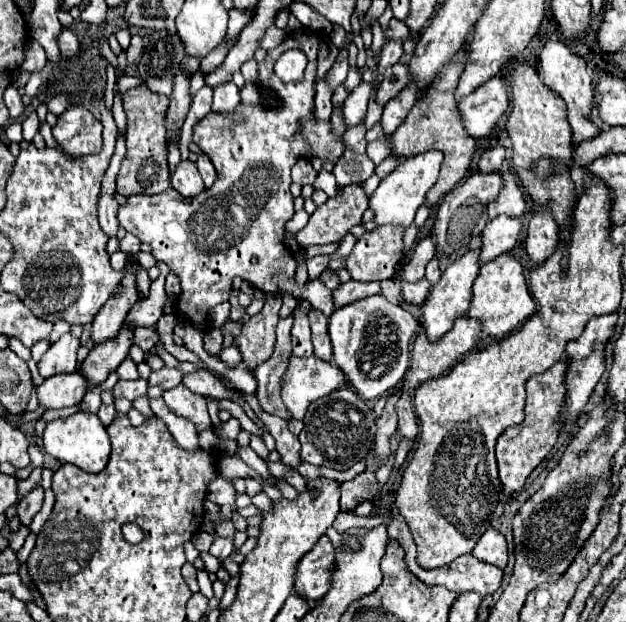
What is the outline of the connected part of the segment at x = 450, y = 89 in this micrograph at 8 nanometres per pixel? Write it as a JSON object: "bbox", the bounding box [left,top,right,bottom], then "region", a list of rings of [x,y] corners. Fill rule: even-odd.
{"bbox":[390,57,476,207],"region":[[[456,57],[456,65],[452,65],[452,69],[448,69],[448,73],[440,77],[440,81],[436,81],[436,89],[432,89],[432,101],[428,101],[428,105],[420,105],[418,101],[408,113],[408,117],[404,119],[404,123],[390,137],[390,151],[396,159],[408,159],[428,149],[438,149],[444,153],[440,177],[426,195],[428,207],[438,205],[444,199],[444,195],[450,193],[454,185],[458,185],[464,179],[470,167],[472,155],[476,151],[476,141],[462,129],[464,125],[460,121],[460,115],[456,113],[458,103],[454,101],[454,91],[456,91],[456,81],[460,77],[460,65],[464,65],[464,57]]]}

